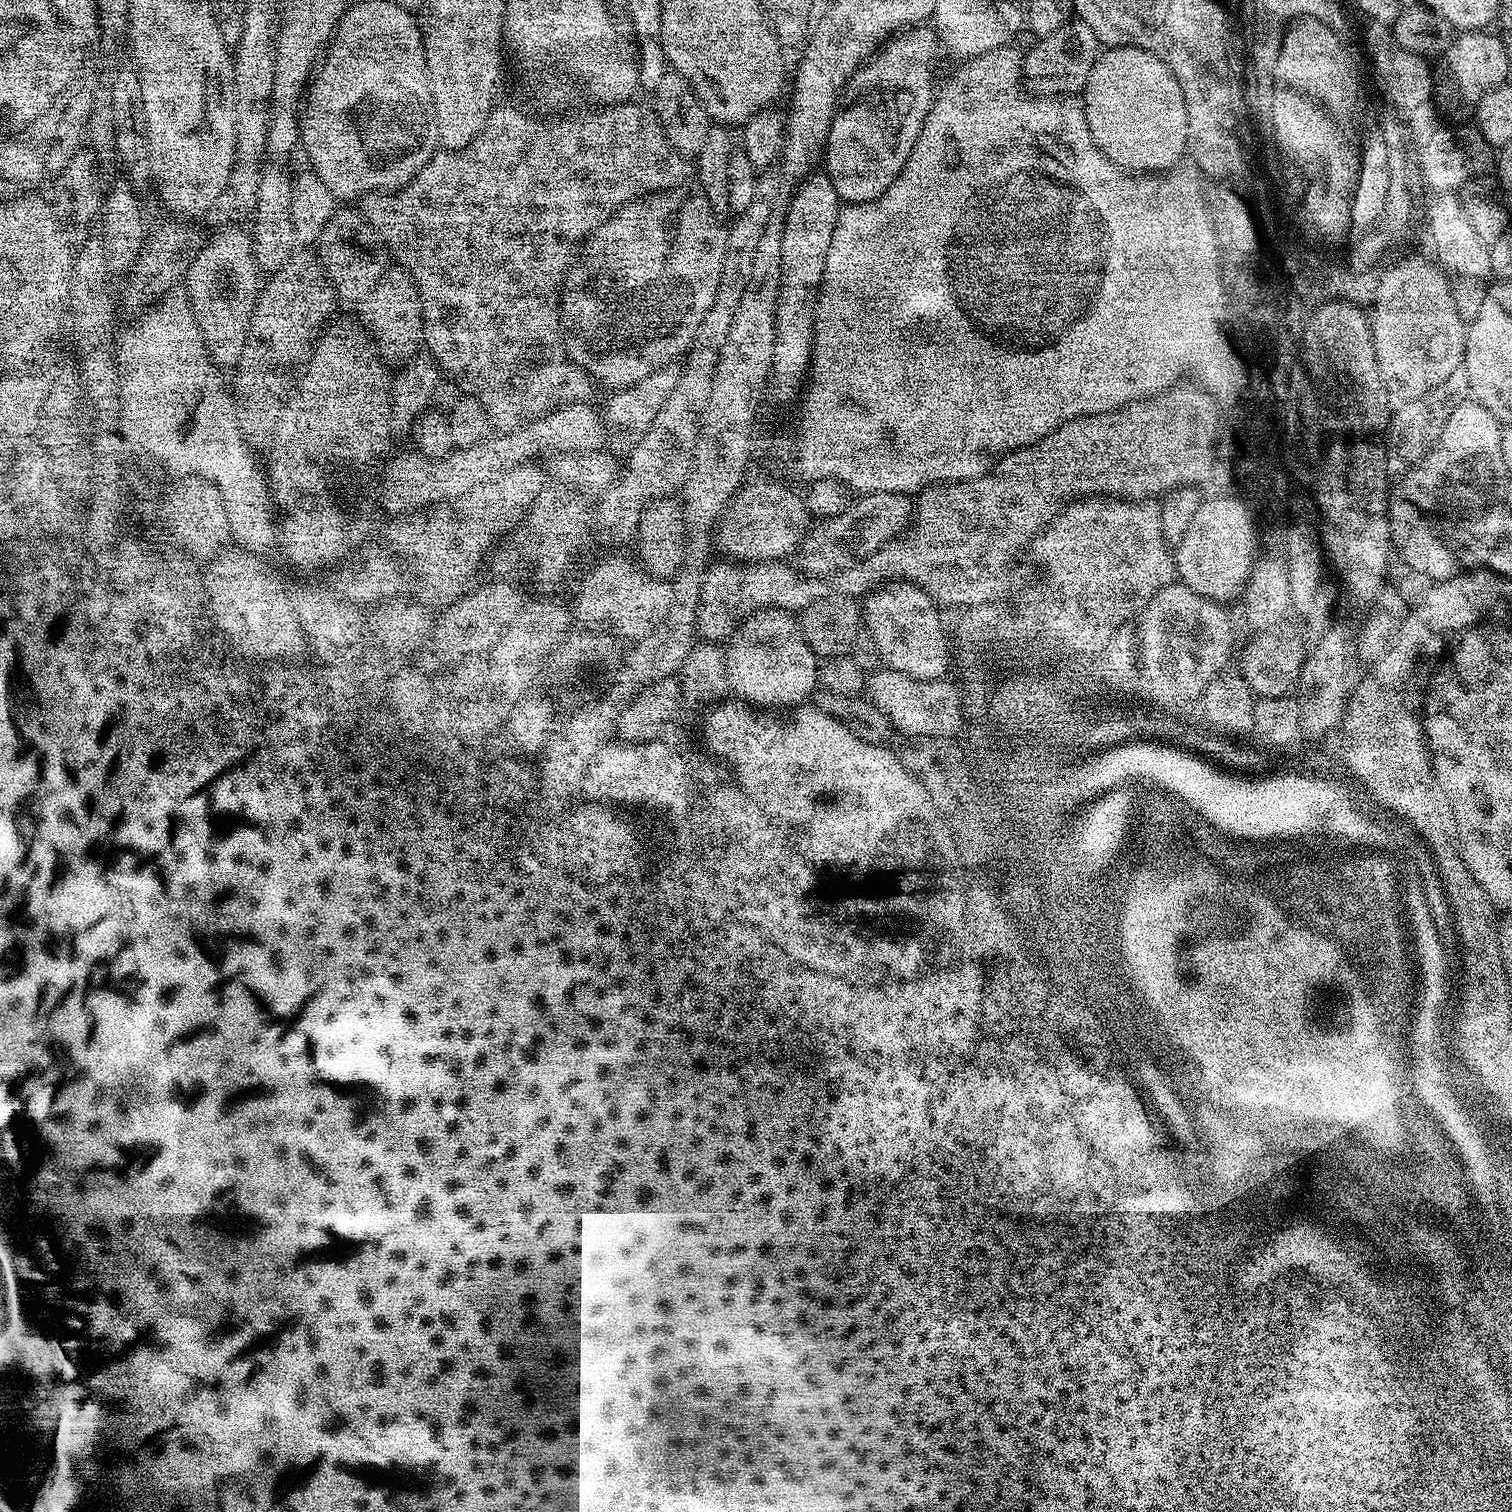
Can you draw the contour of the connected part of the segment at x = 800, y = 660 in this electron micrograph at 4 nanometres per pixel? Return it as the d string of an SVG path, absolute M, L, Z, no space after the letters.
M764 611L743 624L729 644L732 645L727 645L726 651L730 696L737 708L764 720L774 716L787 718L809 703L821 687L822 658L810 646L810 638L806 638L803 619Z

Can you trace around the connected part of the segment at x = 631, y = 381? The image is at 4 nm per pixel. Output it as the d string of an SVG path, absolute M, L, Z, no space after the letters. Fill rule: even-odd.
M682 174L670 181L645 187L620 200L616 207L600 213L572 237L560 276L559 294L556 296L556 336L569 362L578 366L585 379L596 386L597 393L629 392L634 386L638 386L638 382L642 382L642 378L646 378L646 374L654 374L654 370L658 370L658 366L662 366L666 358L670 358L676 352L685 351L699 336L702 318L706 318L706 310L710 310L710 302L714 302L714 290L718 290L718 276L722 274L724 238L721 229L716 227L717 221L706 208L706 198L702 198L702 186L698 186L695 175Z

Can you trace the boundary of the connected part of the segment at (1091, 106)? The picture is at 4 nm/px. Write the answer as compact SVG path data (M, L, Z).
M1141 48L1101 51L1082 93L1090 134L1110 162L1128 174L1164 172L1181 163L1188 147L1182 86L1154 54Z

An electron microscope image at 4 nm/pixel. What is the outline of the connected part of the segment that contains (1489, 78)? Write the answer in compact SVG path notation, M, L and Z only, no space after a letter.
M1488 30L1460 32L1453 39L1451 46L1439 57L1438 83L1434 92L1444 100L1453 100L1456 104L1474 106L1490 90L1509 79L1510 69L1507 66L1506 49L1499 35Z

